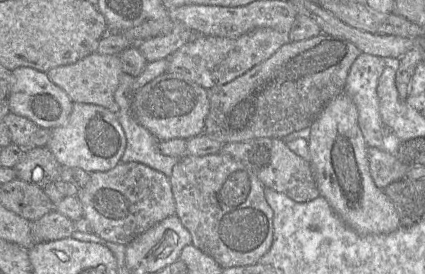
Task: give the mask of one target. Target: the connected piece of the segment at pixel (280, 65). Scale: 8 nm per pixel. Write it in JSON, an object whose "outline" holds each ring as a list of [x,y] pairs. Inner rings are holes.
{"outline":[[[324,32],[300,41],[285,43],[268,59],[223,85],[208,90],[209,111],[204,132],[222,144],[247,141],[259,137],[282,139],[284,136],[310,127],[325,105],[344,93],[350,68],[361,51],[350,41]]]}

